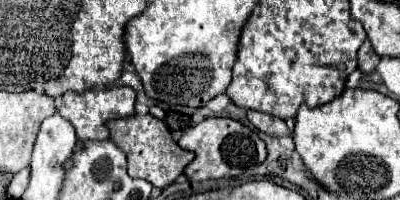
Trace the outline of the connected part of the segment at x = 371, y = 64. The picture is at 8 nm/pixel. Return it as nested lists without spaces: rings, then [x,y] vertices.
[[[365,40],[363,46],[359,48],[359,70],[363,74],[371,74],[371,72],[375,72],[377,64],[379,64],[379,56],[373,52],[371,42]]]

